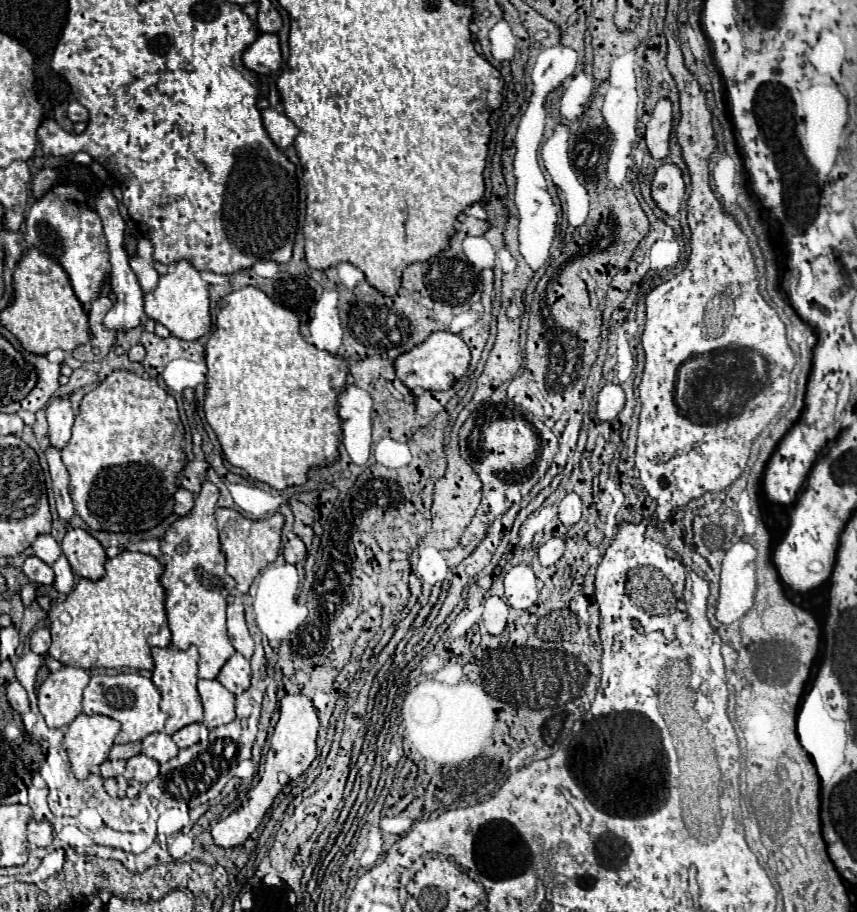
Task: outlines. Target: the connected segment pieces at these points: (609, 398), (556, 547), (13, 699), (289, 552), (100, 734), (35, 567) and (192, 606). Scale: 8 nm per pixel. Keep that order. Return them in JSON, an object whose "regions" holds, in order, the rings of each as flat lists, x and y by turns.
{"regions":[[[604,385,602,391,598,393,598,403,596,403,596,417,600,421,612,421,624,407,624,391,620,385]],[[552,537,548,539,540,549,538,549,538,557,540,557,540,563,544,567,548,565,554,565,564,553,564,541,560,537]],[[12,681,6,685,6,697,8,697,8,703,12,705,12,709,16,709,18,713,28,711,28,697,26,697,24,687,18,681]],[[290,537,286,547,284,547,284,559,290,565,296,565,298,561,302,561,306,557,306,547,302,543,300,537]],[[80,713,68,725,62,747,66,749,72,765,72,773,78,779,86,779,92,767,108,759,108,751,118,731,120,731,120,723,104,715]],[[28,557,24,561,24,565,22,565,22,571,34,583,40,583,40,585,54,583,54,571,52,571,52,567,46,565,44,561,40,561,38,557]],[[204,481,194,501,192,511,176,519,160,541,160,551,164,557,168,557,168,561,162,563,164,571,160,575,160,585,166,593,166,617,172,631,172,645,178,649,196,645,200,653,198,677,216,679,222,665,234,655,234,647,226,635,226,605,236,581,224,569,226,561,218,541,214,517,218,487]]]}

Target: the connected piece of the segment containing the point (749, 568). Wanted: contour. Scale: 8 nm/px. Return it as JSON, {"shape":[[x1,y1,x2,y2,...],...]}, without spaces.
{"shape":[[736,543,726,551,720,573,720,597,716,603,716,619,732,625,742,619,754,603,756,591,756,549,750,543]]}

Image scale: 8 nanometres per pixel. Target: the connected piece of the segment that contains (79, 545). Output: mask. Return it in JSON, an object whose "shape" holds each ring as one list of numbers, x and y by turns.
{"shape":[[68,529,68,533,62,539,62,551,78,577,100,579,104,575,104,547,88,531]]}

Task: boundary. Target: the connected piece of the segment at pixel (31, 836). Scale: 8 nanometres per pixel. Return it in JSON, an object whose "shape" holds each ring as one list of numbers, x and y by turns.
{"shape":[[30,821,28,823,28,841,32,847,48,847,54,839,54,829,50,821]]}

